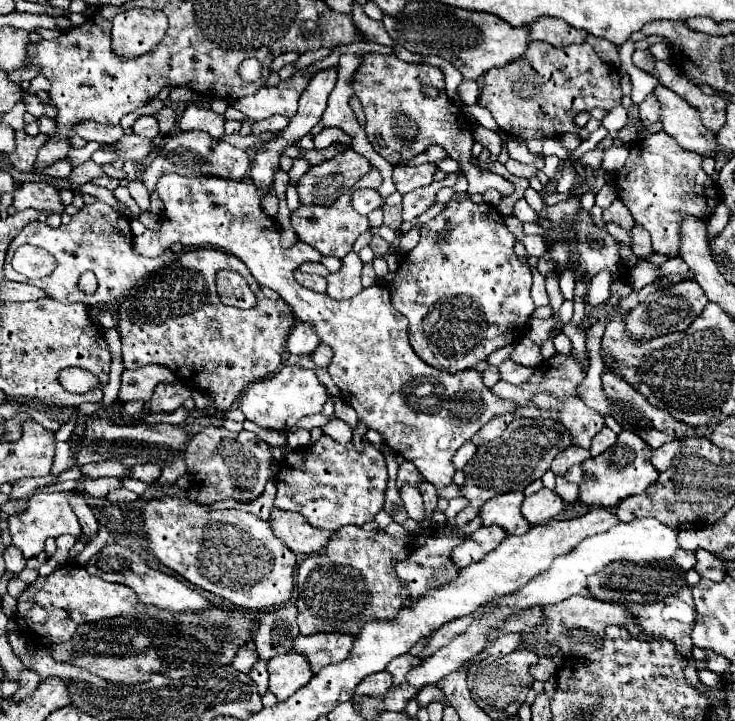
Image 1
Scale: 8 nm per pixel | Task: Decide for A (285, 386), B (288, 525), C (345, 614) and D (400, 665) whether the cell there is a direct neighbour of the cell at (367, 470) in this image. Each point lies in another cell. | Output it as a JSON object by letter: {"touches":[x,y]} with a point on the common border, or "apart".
{"A":"apart","B":{"touches":[304,518]},"C":{"touches":[353,525]},"D":"apart"}

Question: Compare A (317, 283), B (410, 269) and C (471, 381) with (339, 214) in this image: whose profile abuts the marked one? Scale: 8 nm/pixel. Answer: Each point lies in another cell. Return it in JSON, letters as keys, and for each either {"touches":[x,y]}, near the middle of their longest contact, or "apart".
{"A":"apart","B":"apart","C":{"touches":[311,247]}}

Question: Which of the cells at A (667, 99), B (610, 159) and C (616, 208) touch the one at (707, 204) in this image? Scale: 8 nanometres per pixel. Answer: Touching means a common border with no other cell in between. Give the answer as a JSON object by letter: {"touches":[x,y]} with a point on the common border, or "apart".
{"A":{"touches":[680,144]},"B":{"touches":[625,160]},"C":{"touches":[628,208]}}

